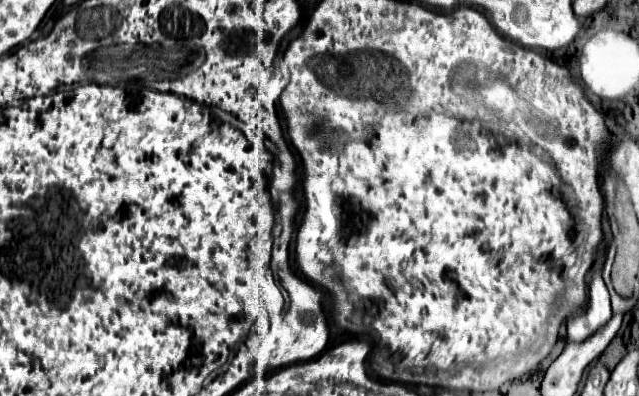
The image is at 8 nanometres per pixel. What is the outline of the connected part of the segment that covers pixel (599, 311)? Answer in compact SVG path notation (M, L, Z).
M593 271L591 285L589 285L589 301L587 309L567 321L567 335L569 341L585 341L595 331L599 331L611 317L611 303L609 303L609 291L601 279L601 271Z

